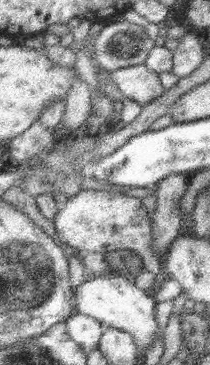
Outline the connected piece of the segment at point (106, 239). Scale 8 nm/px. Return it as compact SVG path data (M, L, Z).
M81 190L61 205L54 223L61 244L68 244L85 255L130 249L142 257L147 270L157 273L160 279L165 277L165 264L152 249L153 222L142 198L116 191Z

